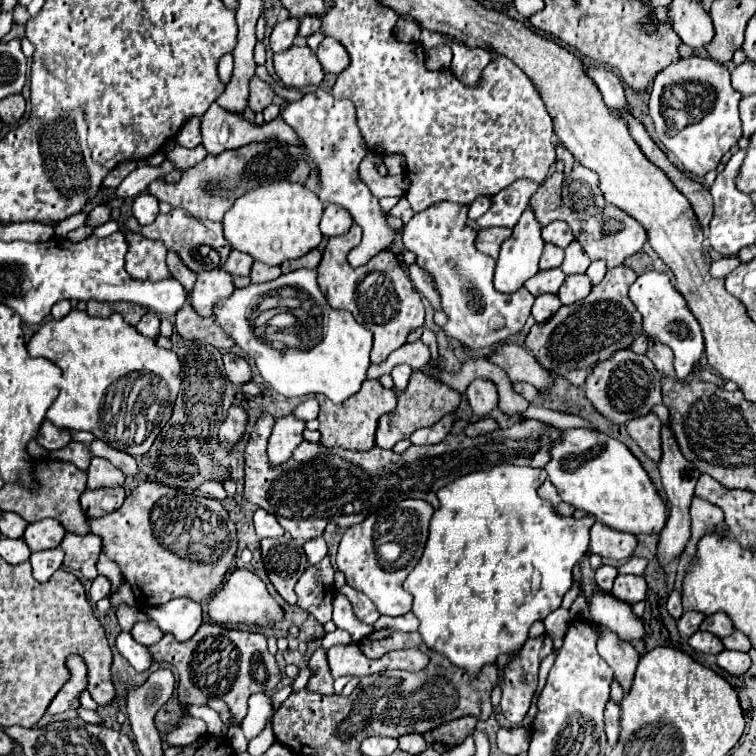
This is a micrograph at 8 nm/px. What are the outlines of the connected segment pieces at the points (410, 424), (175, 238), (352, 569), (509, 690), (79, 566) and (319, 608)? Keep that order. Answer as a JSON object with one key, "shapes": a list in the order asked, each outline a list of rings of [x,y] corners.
{"shapes":[[[[413,372],[411,378],[409,378],[407,388],[403,392],[397,392],[395,410],[379,418],[377,436],[375,436],[377,446],[379,448],[393,448],[399,440],[409,438],[415,430],[437,424],[443,416],[455,412],[459,402],[461,402],[461,394],[455,392],[453,388],[449,388],[447,384],[443,384],[443,382],[439,382],[431,376],[425,376],[423,372]]],[[[171,208],[169,214],[159,214],[153,224],[141,228],[141,234],[147,238],[153,238],[153,240],[161,240],[167,246],[167,250],[177,252],[181,262],[187,264],[187,268],[193,272],[223,268],[223,264],[231,252],[231,246],[227,244],[227,240],[223,236],[223,226],[219,222],[197,220],[191,214],[183,212],[181,208]]],[[[373,514],[367,517],[367,520],[363,520],[361,524],[355,524],[345,532],[345,536],[339,544],[339,550],[337,550],[337,568],[345,574],[345,580],[349,586],[367,594],[375,602],[375,606],[381,614],[401,616],[411,610],[411,594],[403,590],[403,580],[407,578],[409,572],[379,568],[377,554],[373,548],[373,526],[379,519],[378,514]]],[[[549,634],[527,640],[521,654],[505,668],[505,682],[501,688],[501,712],[511,724],[521,724],[531,698],[537,690],[537,670],[541,660],[553,650]]],[[[65,534],[61,548],[65,552],[63,566],[83,574],[87,580],[97,578],[95,562],[101,552],[101,538],[99,536],[95,536],[95,534],[85,534],[85,536]]],[[[329,554],[315,566],[307,566],[303,576],[299,578],[295,592],[297,592],[297,606],[307,610],[315,616],[321,624],[331,620],[331,602],[335,598],[333,588],[333,566],[329,562]]]]}

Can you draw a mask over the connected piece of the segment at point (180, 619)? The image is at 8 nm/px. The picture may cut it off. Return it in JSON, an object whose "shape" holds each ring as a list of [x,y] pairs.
{"shape":[[[175,598],[163,606],[149,608],[145,612],[155,624],[175,636],[175,640],[189,640],[201,626],[201,604],[189,598]]]}

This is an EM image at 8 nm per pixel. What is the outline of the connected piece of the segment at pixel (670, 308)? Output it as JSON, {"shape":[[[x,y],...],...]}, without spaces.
{"shape":[[[649,270],[641,274],[633,286],[629,288],[629,298],[635,304],[637,312],[643,316],[643,332],[647,338],[657,338],[661,344],[669,346],[673,350],[673,366],[675,374],[679,380],[685,380],[693,368],[695,362],[699,362],[705,344],[703,344],[703,334],[699,328],[699,322],[687,308],[685,298],[673,288],[671,280],[667,274]]]}

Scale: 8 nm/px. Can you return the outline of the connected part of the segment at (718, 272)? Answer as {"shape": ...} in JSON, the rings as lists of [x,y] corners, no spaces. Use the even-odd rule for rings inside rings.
{"shape":[[[733,256],[733,258],[721,258],[721,260],[717,260],[717,262],[711,264],[711,274],[713,274],[715,278],[725,278],[725,276],[727,276],[731,270],[735,270],[739,264],[741,264],[741,262],[739,262],[737,256]]]}

